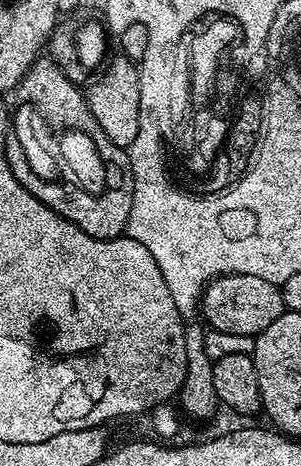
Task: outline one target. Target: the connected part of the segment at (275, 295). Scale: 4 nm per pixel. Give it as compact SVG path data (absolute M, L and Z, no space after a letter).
M228 274L209 283L201 298L200 314L206 318L206 324L211 329L256 337L274 324L274 320L278 320L285 309L283 291L277 283L260 276Z

